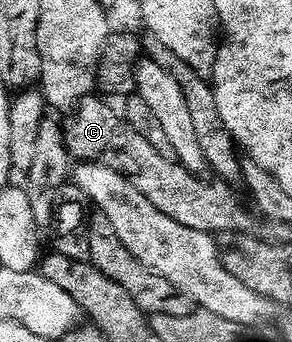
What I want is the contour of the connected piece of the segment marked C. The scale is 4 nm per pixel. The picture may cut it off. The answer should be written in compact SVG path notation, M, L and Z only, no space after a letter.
M95 95L81 99L74 108L71 117L62 124L65 147L70 156L80 162L102 162L127 176L128 180L143 196L148 195L189 195L189 177L187 169L177 160L165 159L141 134L132 129L124 116L109 105L106 100Z

